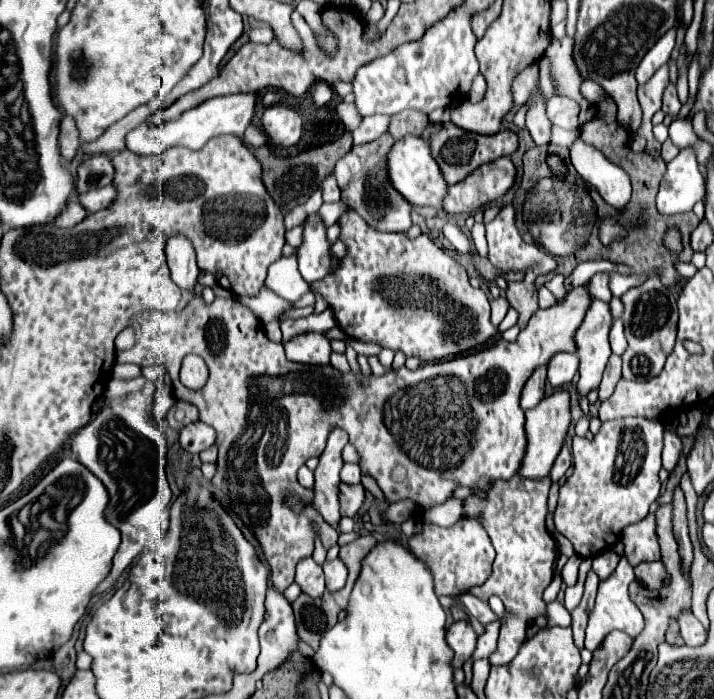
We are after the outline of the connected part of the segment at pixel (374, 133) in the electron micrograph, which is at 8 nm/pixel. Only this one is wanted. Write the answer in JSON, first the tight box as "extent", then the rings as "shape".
{"extent":[352,116,390,144],"shape":[[[368,116],[362,118],[360,126],[352,132],[354,144],[364,144],[364,142],[372,142],[378,140],[390,126],[390,116]]]}

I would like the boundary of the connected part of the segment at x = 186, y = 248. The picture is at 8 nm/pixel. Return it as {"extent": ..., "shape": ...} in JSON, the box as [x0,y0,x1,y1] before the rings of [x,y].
{"extent":[166,236,200,292],"shape":[[[172,236],[168,240],[166,254],[168,254],[168,266],[174,284],[184,292],[192,292],[196,288],[196,278],[200,270],[196,266],[196,252],[192,250],[188,238]]]}

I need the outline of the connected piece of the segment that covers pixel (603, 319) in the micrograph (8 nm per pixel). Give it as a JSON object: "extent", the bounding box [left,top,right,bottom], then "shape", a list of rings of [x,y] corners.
{"extent":[574,300,612,394],"shape":[[[592,300],[574,336],[576,354],[580,358],[580,368],[578,368],[580,380],[576,384],[580,394],[588,394],[602,380],[604,366],[612,354],[608,344],[610,326],[612,326],[612,318],[610,318],[608,304],[602,300]]]}

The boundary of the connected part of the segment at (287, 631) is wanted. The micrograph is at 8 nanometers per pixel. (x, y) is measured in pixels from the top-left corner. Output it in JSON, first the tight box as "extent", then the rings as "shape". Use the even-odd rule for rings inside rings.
{"extent":[254,588,298,680],"shape":[[[268,588],[266,594],[266,616],[258,630],[260,636],[260,656],[258,668],[254,670],[258,680],[282,664],[290,652],[298,650],[298,634],[294,624],[294,612],[290,602],[276,588]]]}

